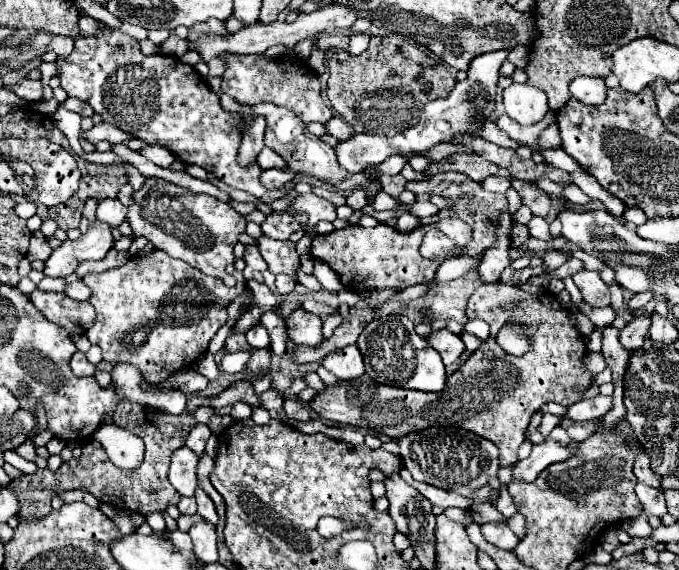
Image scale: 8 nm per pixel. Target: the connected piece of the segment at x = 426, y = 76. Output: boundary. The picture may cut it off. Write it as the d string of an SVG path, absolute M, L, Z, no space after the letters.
M372 35L370 47L360 55L338 51L328 61L328 99L338 115L354 129L354 133L394 137L418 123L418 115L428 101L448 97L456 85L450 71L426 47L410 43L402 37Z

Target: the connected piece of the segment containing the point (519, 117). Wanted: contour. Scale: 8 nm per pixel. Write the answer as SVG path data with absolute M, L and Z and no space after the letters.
M512 83L504 89L504 107L506 115L520 125L534 125L548 113L546 93L528 83Z

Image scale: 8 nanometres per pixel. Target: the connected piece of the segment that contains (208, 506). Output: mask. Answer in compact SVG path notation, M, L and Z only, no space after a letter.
M198 487L196 489L196 501L198 501L198 513L206 519L206 521L210 521L210 523L218 523L218 515L216 515L216 509L214 509L214 503L212 503L212 499Z

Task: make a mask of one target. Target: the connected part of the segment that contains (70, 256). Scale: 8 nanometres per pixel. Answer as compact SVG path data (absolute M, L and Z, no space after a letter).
M96 221L90 225L88 233L84 233L76 241L64 241L60 249L52 251L52 255L46 261L44 275L52 277L68 277L76 271L76 267L82 261L88 259L104 259L106 253L112 249L114 239L112 239L112 229L110 225L102 225Z

